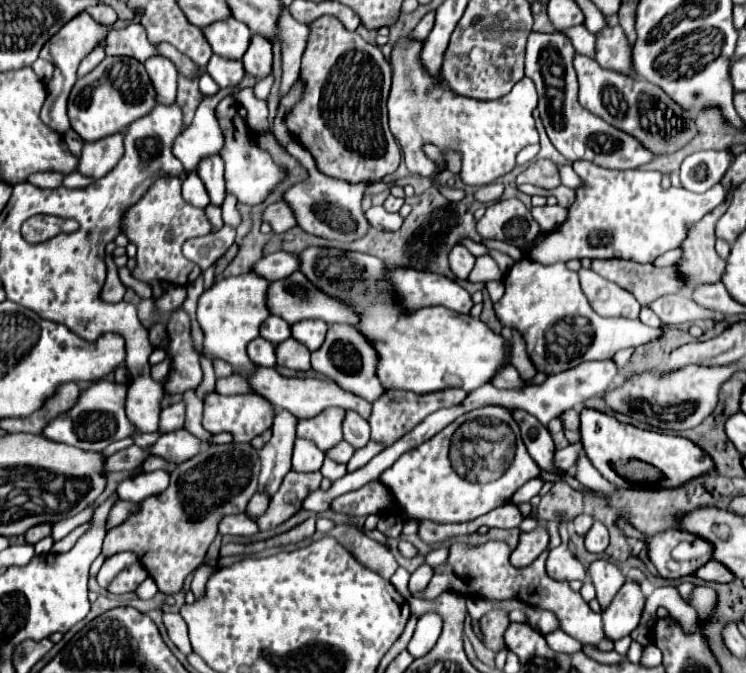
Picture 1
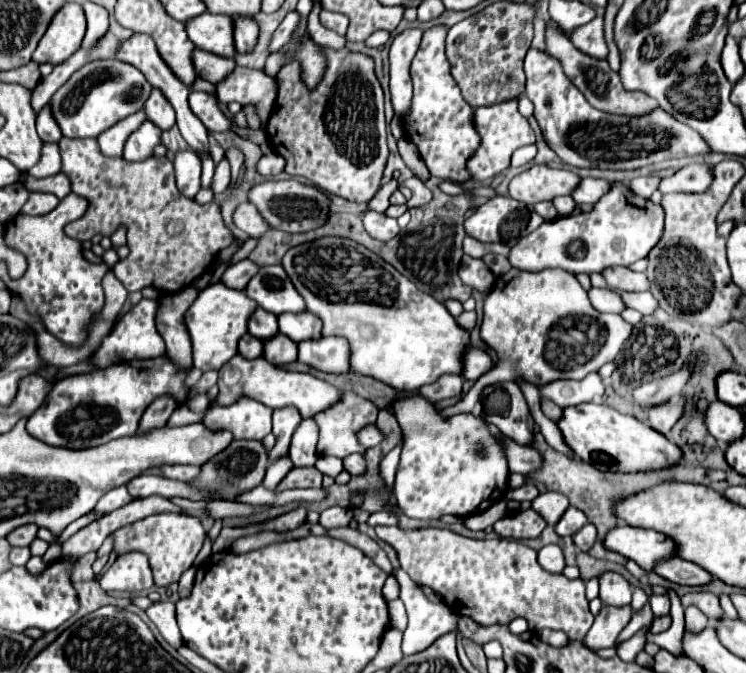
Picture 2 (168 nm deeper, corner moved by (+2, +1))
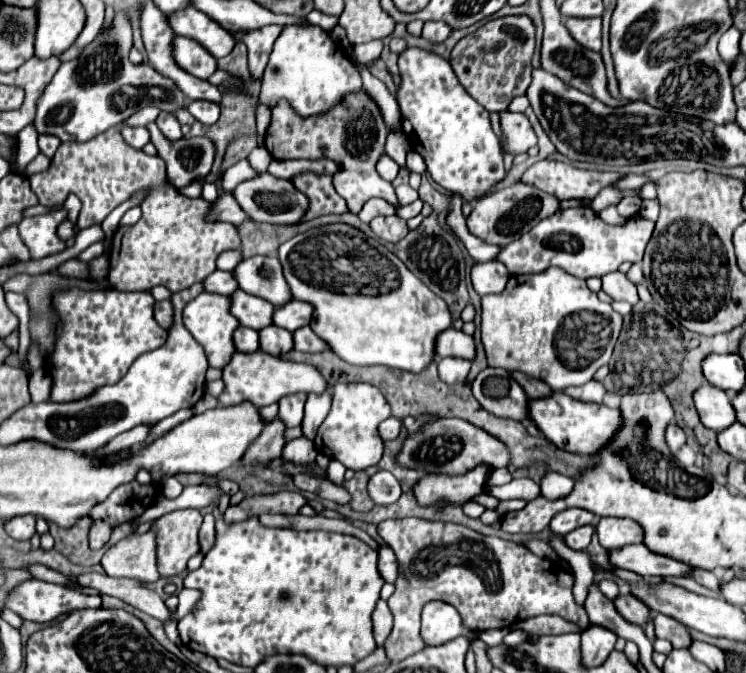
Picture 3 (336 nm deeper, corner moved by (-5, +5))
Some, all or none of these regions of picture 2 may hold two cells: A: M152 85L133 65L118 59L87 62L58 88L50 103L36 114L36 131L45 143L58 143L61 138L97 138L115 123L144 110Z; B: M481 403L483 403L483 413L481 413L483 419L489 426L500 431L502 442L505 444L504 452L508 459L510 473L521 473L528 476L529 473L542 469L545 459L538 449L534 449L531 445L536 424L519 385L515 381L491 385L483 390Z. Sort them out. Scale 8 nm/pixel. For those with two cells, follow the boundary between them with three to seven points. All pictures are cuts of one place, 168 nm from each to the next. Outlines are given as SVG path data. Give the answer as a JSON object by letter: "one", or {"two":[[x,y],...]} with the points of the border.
{"A":{"two":[[51,103],[52,115],[63,136]]},"B":{"two":[[501,436],[506,436],[521,445],[530,445]]}}

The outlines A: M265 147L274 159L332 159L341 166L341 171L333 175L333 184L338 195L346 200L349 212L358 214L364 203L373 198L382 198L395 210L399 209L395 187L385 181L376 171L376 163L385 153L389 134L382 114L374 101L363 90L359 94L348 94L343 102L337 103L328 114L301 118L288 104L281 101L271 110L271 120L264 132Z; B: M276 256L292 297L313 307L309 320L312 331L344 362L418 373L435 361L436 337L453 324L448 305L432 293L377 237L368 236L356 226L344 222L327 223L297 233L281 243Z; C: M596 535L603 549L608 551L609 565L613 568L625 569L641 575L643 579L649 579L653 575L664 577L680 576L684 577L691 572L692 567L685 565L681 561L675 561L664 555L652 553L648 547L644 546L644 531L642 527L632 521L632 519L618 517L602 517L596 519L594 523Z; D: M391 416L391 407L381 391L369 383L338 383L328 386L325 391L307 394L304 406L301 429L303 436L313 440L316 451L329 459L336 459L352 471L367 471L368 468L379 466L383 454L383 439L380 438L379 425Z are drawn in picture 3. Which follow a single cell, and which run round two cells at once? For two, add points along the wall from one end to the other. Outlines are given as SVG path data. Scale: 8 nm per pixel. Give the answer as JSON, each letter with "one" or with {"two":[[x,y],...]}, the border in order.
{"A":"one","B":"one","C":{"two":[[642,543],[624,544],[613,547],[608,552]]},"D":{"two":[[332,387],[329,411],[317,428],[313,439]]}}

